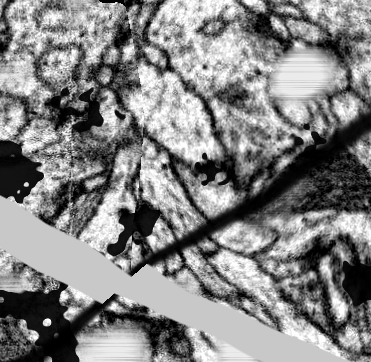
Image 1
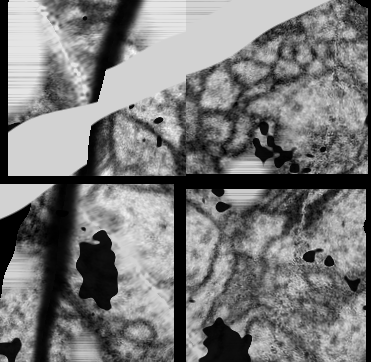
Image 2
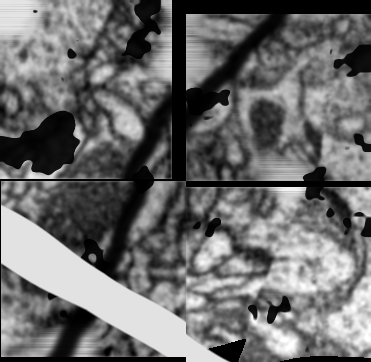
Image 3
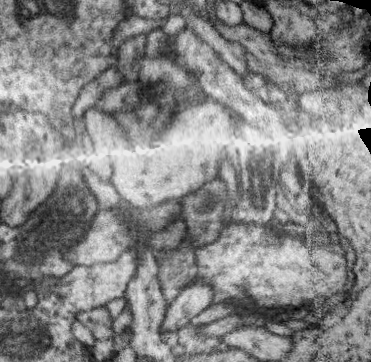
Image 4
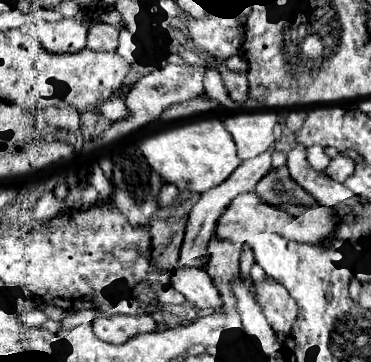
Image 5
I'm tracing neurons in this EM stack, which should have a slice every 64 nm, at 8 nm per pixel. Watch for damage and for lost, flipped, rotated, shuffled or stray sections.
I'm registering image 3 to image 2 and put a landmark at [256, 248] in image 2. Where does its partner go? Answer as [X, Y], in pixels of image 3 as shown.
[282, 105]

